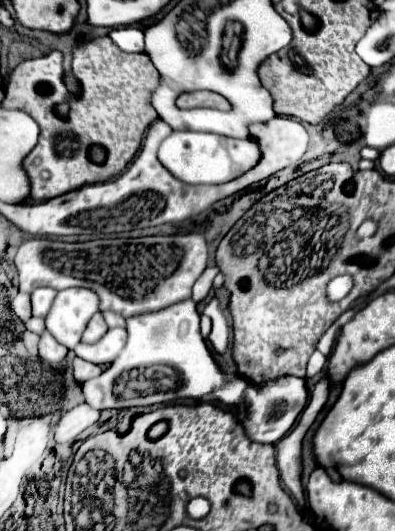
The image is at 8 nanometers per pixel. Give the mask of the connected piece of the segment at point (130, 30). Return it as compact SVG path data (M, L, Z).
M125 26L111 30L109 36L125 52L143 52L143 32L137 26Z

